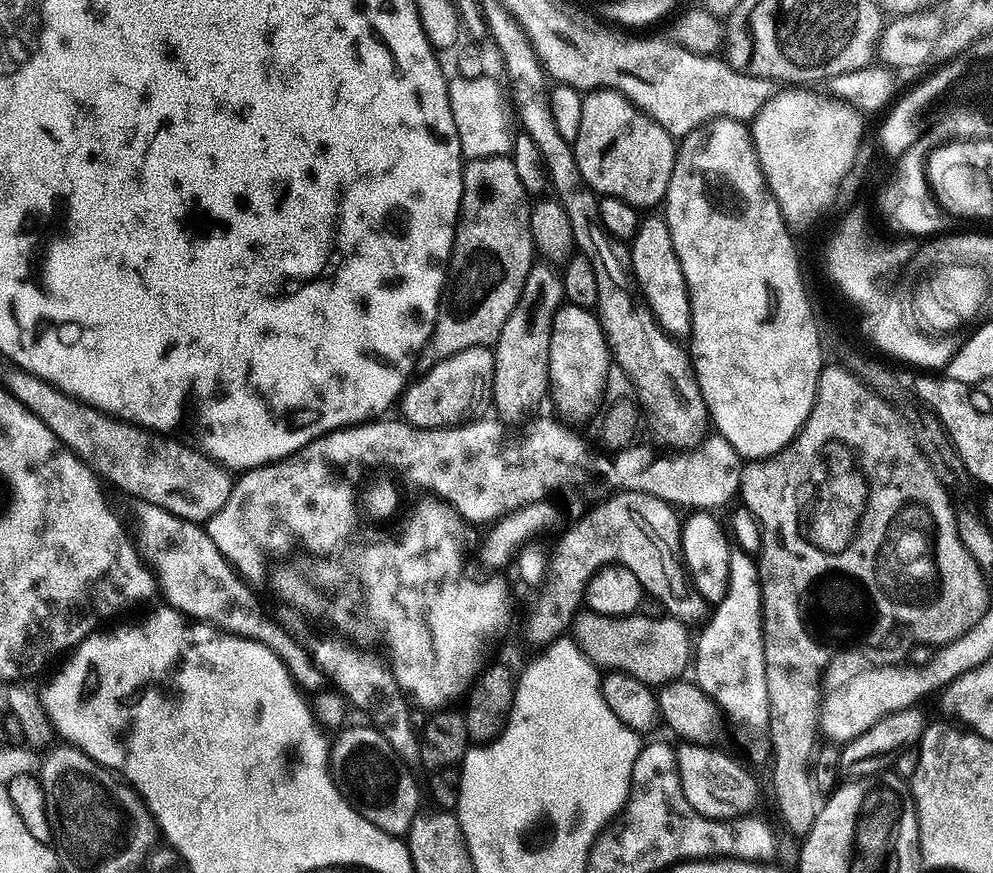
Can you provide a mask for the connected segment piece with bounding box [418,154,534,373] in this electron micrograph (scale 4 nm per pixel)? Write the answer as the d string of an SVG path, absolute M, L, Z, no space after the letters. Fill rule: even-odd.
M511 155L469 159L465 163L460 218L456 237L452 239L452 257L448 259L444 290L440 293L440 313L436 315L432 337L420 351L418 368L421 373L430 371L439 360L448 359L468 347L495 345L498 334L502 334L502 326L506 326L506 318L510 318L522 294L522 286L534 263L530 232L532 207L530 194L518 179L518 170L514 170Z

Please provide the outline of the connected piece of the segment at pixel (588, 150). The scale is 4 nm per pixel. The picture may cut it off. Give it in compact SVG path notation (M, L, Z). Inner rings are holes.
M609 88L589 91L582 102L582 122L574 141L578 170L601 197L613 196L637 210L661 203L670 186L677 141L641 108Z

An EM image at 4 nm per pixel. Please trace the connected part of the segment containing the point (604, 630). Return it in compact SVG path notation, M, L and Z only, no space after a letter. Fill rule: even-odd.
M580 610L575 613L570 636L597 669L625 672L638 678L638 682L653 686L663 686L681 679L687 668L689 671L694 656L694 640L691 635L688 637L689 625L667 614L660 614L657 620L652 616L640 615L607 616Z

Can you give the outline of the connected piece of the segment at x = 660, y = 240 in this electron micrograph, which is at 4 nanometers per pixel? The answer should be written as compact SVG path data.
M659 216L641 219L640 229L630 241L632 247L632 272L635 287L645 304L648 305L652 317L657 324L673 338L691 337L692 311L688 287L682 274L682 266L678 262L678 254L674 254L674 242L670 242L670 230L666 222Z

